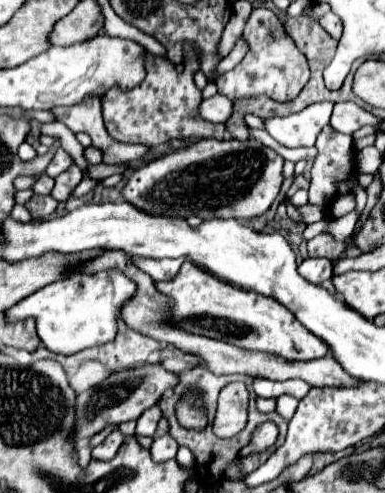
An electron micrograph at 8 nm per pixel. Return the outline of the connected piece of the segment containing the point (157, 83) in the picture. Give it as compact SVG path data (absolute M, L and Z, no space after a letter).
M185 42L185 58L187 66L185 72L175 72L175 66L169 60L163 60L163 56L155 56L151 52L145 52L145 70L147 76L141 84L137 84L133 90L121 90L119 86L113 86L103 98L103 118L105 126L109 130L109 136L119 142L131 142L131 144L145 144L149 148L159 146L163 142L169 142L171 138L215 138L225 140L225 126L207 122L199 116L201 106L201 92L195 86L195 72L199 70L199 52L191 42Z

